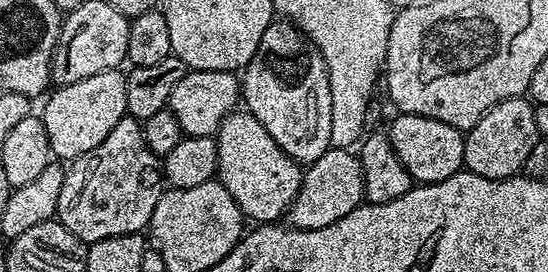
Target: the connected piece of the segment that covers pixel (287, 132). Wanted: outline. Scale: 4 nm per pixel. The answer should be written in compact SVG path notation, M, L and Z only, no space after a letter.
M274 18L267 25L267 33L263 33L263 41L259 41L259 49L255 49L255 57L243 69L240 76L241 99L244 110L250 111L271 133L271 141L287 153L287 157L296 163L308 165L319 161L323 153L327 153L331 146L331 85L327 77L327 65L323 57L317 52L317 46L287 19Z

